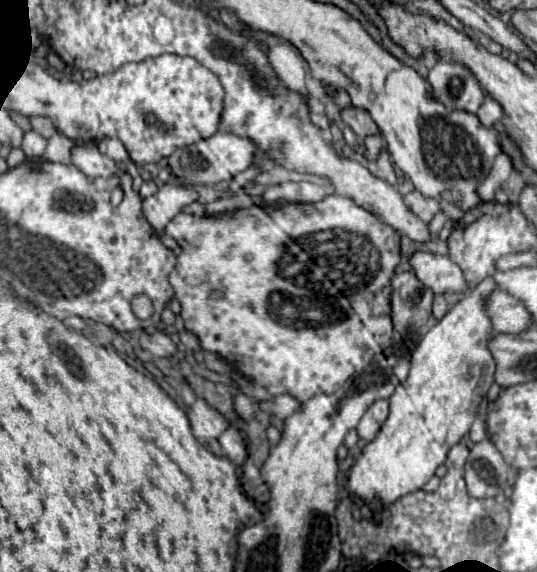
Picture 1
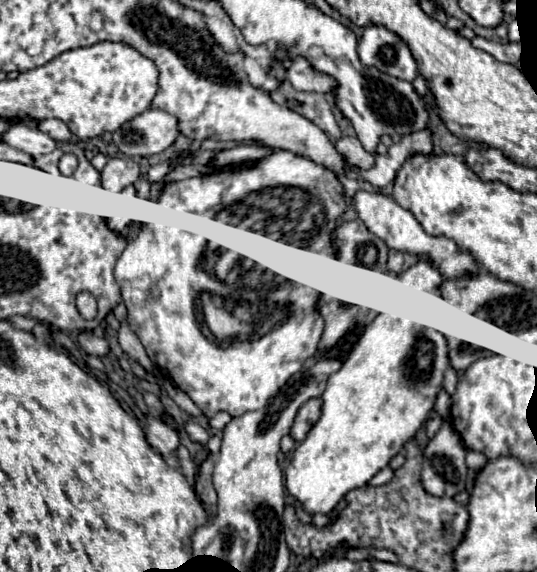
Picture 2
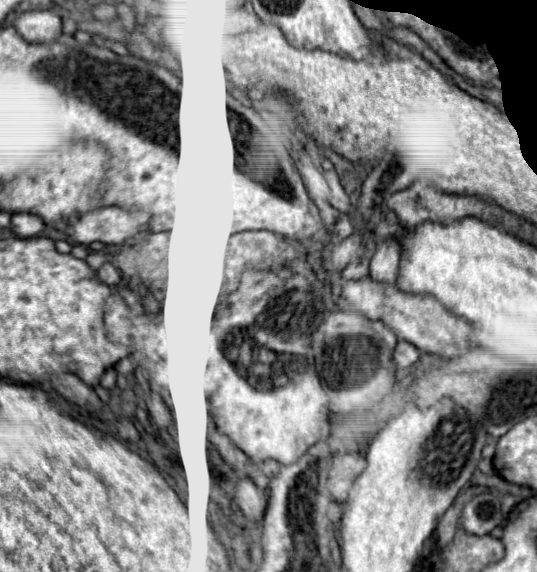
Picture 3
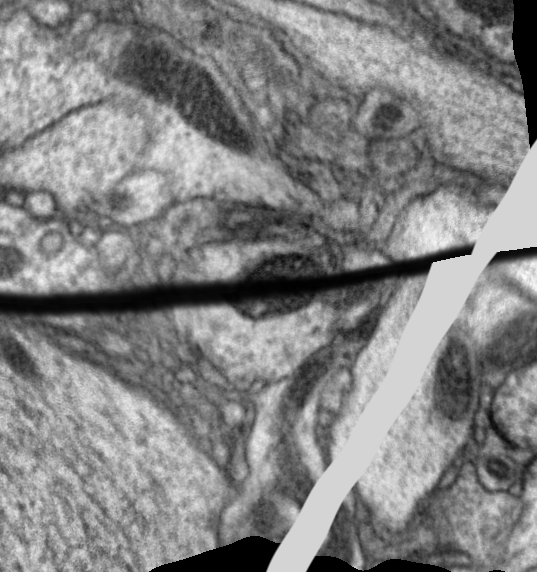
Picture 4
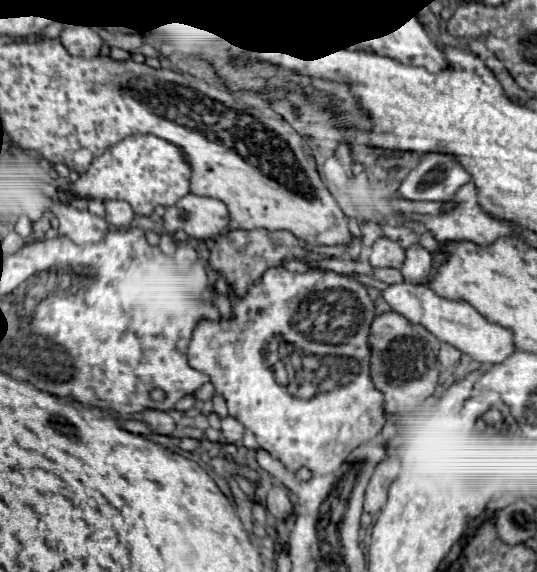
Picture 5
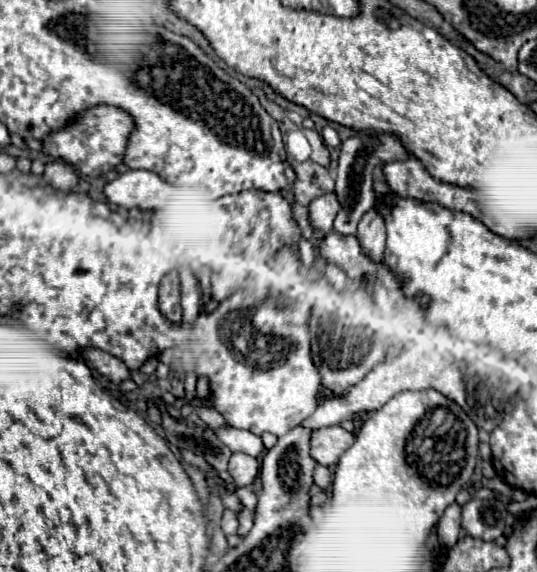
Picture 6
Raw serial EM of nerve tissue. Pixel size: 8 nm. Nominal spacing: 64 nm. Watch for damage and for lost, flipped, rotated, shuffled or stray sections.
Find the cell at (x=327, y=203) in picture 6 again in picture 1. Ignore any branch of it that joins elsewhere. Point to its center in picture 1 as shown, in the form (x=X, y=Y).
(x=426, y=208)

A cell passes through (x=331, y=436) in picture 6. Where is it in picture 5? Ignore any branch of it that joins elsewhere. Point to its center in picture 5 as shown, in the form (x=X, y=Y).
(x=376, y=493)

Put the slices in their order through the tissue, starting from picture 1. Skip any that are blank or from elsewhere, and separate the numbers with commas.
1, 2, 4, 5, 3, 6

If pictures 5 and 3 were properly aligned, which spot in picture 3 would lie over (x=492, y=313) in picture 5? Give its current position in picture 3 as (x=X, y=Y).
(x=457, y=305)

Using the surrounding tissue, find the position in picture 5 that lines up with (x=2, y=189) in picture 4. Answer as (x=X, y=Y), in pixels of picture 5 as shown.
(x=84, y=201)

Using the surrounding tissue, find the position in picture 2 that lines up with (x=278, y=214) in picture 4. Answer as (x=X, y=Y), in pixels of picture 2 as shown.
(x=270, y=147)

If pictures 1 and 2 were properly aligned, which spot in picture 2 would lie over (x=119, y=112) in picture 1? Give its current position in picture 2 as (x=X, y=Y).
(x=57, y=100)

